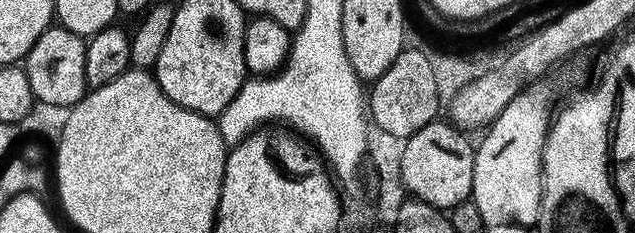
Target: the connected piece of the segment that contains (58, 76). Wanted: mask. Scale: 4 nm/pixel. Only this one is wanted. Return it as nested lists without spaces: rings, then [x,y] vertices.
[[[52,25],[40,33],[40,41],[32,45],[24,60],[24,68],[35,100],[72,108],[86,95],[85,53],[87,40],[67,27]]]

